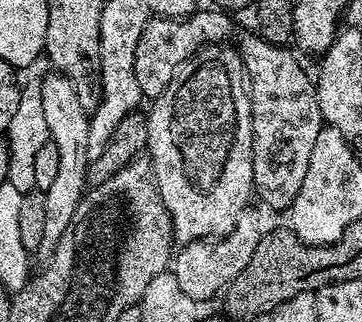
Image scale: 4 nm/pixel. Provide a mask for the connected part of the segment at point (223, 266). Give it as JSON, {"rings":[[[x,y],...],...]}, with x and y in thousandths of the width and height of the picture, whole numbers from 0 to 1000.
{"rings":[[[682,646],[663,658],[641,720],[630,720],[616,739],[511,755],[494,773],[503,780],[494,789],[489,780],[475,801],[475,848],[486,857],[486,882],[497,882],[497,898],[530,919],[541,941],[566,944],[577,925],[599,929],[635,876],[652,870],[663,845],[674,845],[674,829],[685,823],[685,807],[696,807],[696,783],[707,783],[707,758],[718,758],[727,724],[729,699],[713,680],[710,658],[702,646]]]}

